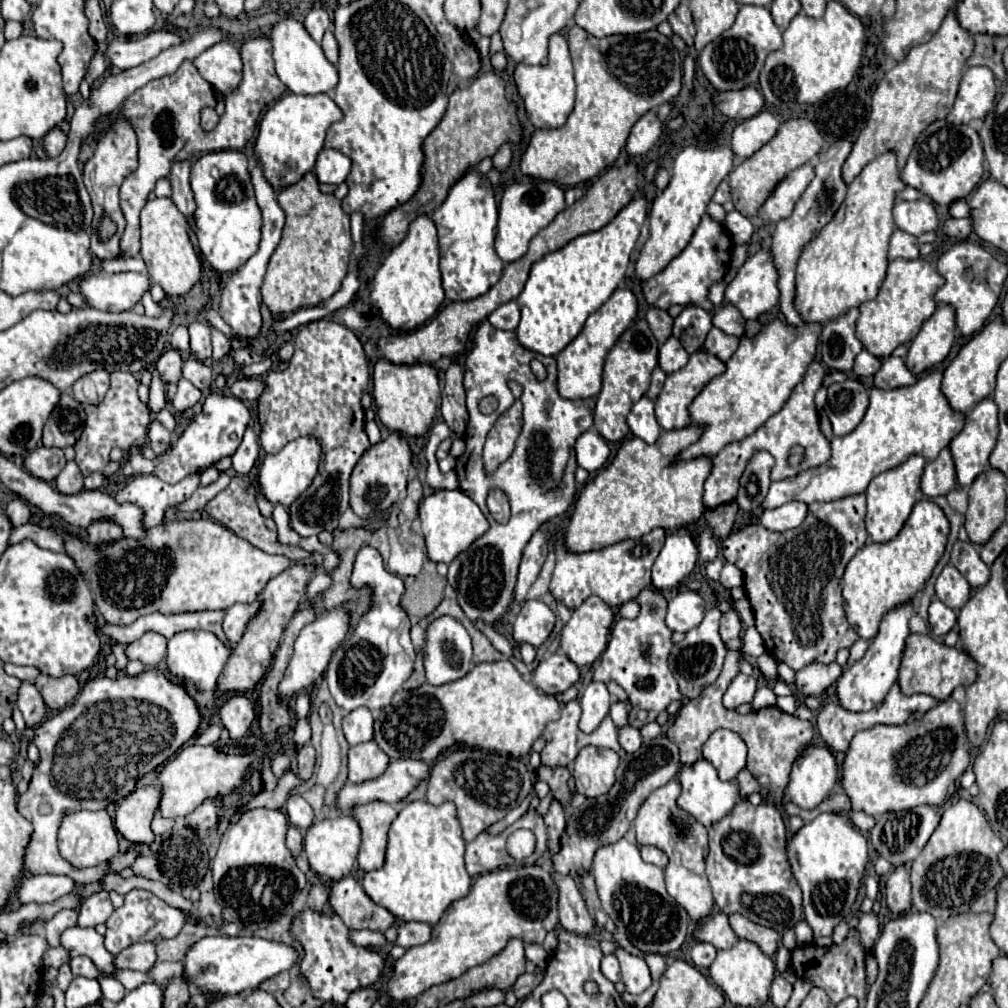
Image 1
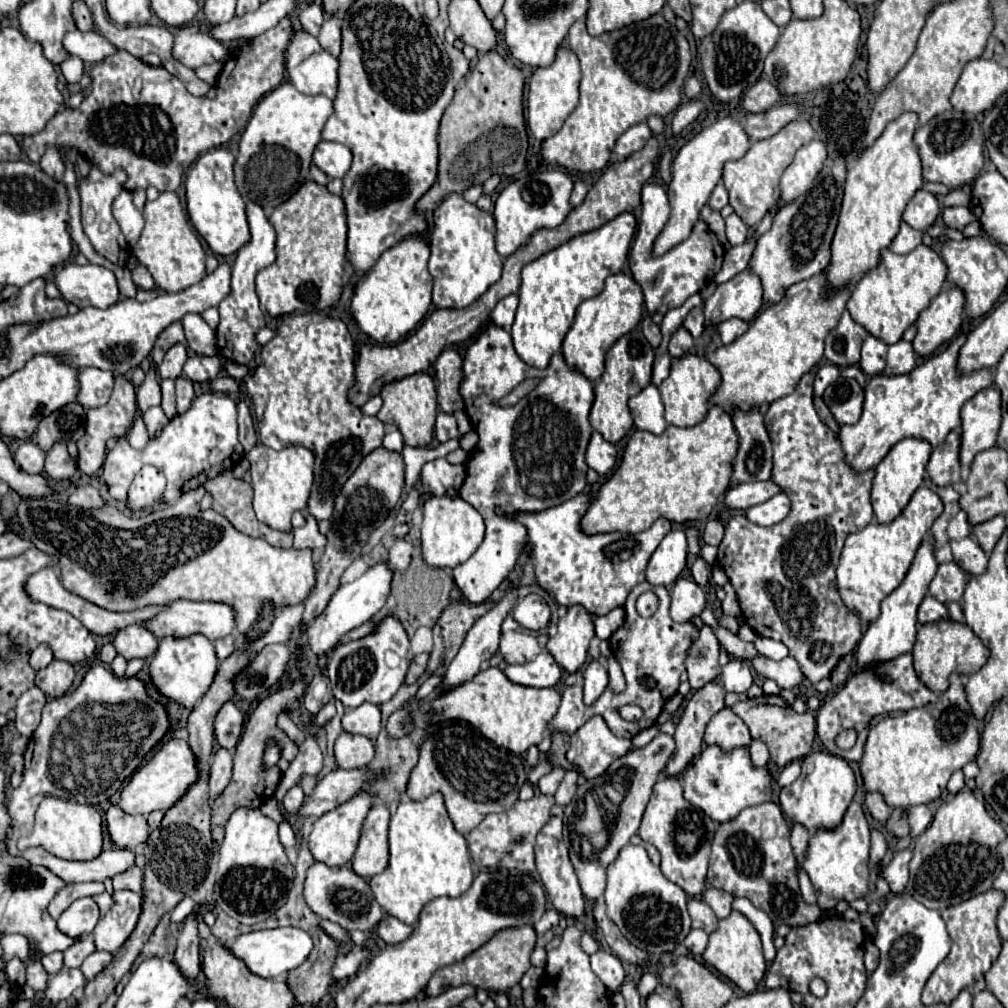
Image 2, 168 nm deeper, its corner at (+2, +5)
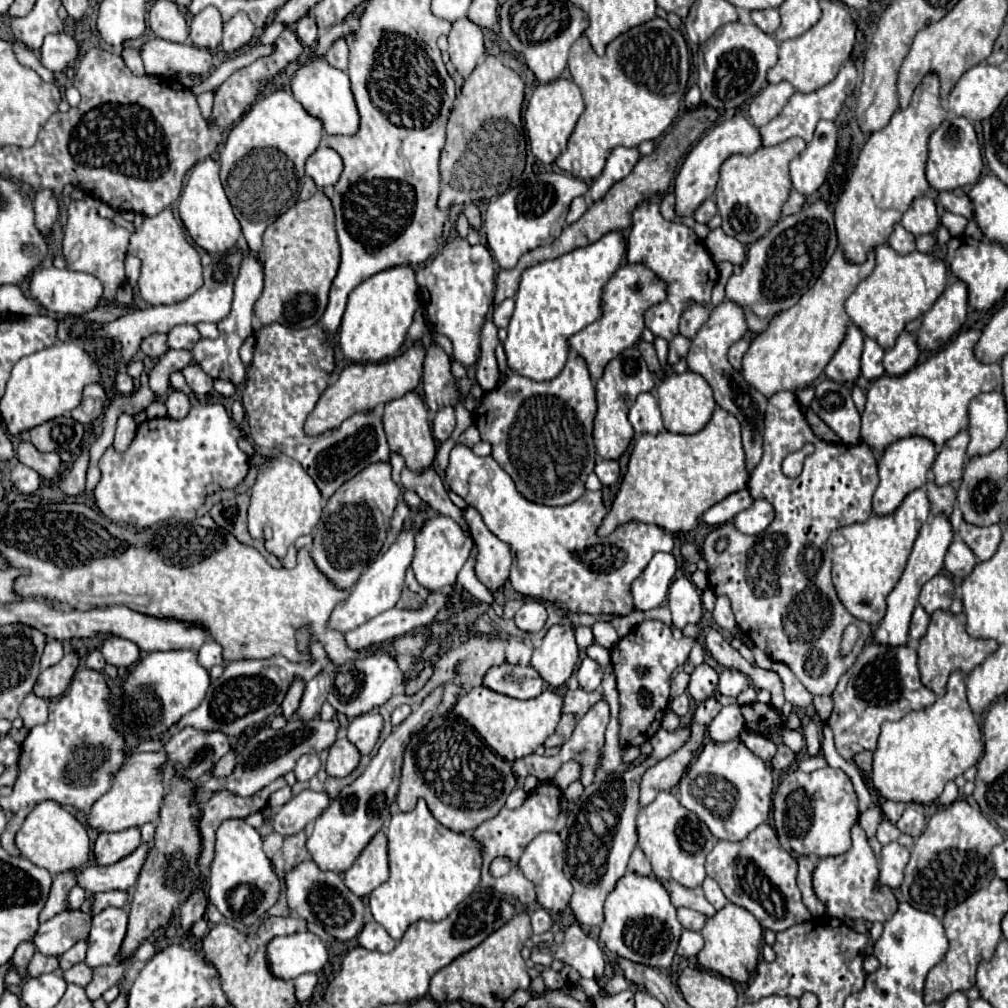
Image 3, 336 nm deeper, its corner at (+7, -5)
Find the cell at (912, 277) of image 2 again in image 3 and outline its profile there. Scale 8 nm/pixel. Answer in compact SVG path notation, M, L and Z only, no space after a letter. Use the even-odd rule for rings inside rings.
M879 245L875 249L873 273L857 285L853 295L847 299L845 309L853 325L859 327L863 335L875 339L885 351L891 351L905 325L929 311L929 307L945 291L947 283L947 267L941 259L919 251L897 255L889 245Z

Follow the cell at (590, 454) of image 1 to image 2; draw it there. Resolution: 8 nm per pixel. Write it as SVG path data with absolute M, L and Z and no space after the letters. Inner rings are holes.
M594 433L586 453L586 463L590 465L590 469L594 469L598 475L606 475L616 465L616 457L616 447L610 445L600 433Z

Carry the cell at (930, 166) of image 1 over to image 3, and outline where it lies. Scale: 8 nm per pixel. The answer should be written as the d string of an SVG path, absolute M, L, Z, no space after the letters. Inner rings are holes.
M951 113L929 137L929 159L925 171L929 185L935 191L951 191L957 187L977 183L981 171L983 171L983 159L973 125L965 117L957 117Z

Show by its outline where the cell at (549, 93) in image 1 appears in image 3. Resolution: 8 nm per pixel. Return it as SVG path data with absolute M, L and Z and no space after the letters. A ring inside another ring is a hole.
M559 77L555 81L537 85L537 89L533 91L533 95L527 103L525 115L523 115L533 155L543 163L553 163L555 157L565 149L565 143L567 143L569 135L573 133L573 127L581 113L583 113L583 99L581 99L581 91L573 79Z

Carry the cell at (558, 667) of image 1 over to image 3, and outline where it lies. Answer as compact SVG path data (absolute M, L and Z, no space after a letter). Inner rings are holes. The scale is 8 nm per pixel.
M505 663L499 667L491 667L483 679L483 685L515 699L533 699L543 693L545 681L531 665L521 667Z

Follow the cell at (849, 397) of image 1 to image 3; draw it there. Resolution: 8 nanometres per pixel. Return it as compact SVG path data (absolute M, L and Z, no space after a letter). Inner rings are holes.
M831 379L821 381L815 387L811 409L843 439L843 443L853 445L859 441L861 419L847 385L835 383Z

